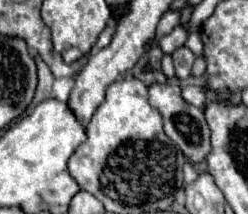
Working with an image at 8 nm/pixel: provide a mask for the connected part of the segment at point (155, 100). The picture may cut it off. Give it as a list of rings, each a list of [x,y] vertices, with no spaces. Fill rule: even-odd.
[[[152,84],[150,86],[150,106],[156,108],[164,120],[164,132],[182,150],[190,164],[198,164],[210,154],[210,128],[204,118],[204,110],[188,104],[182,98],[182,88],[178,84]]]

